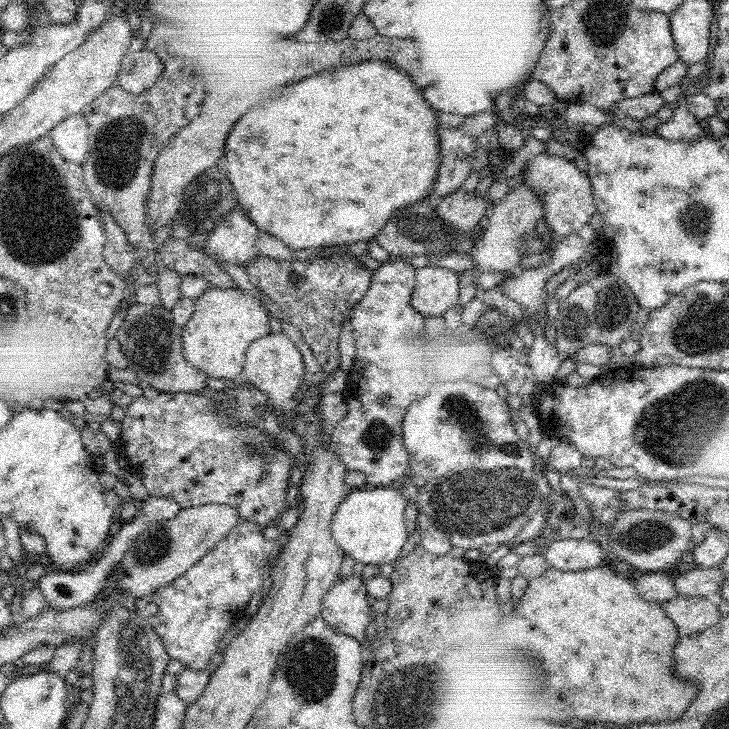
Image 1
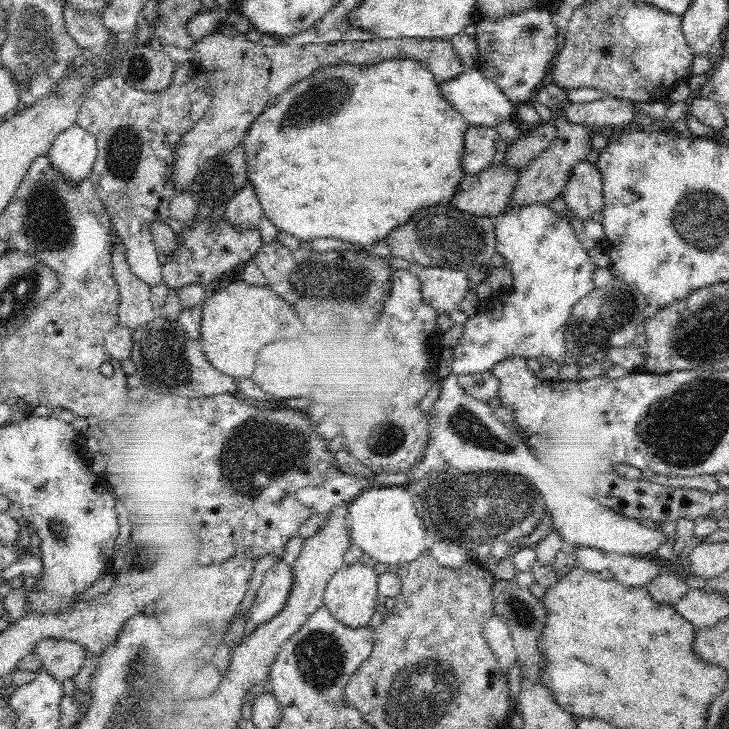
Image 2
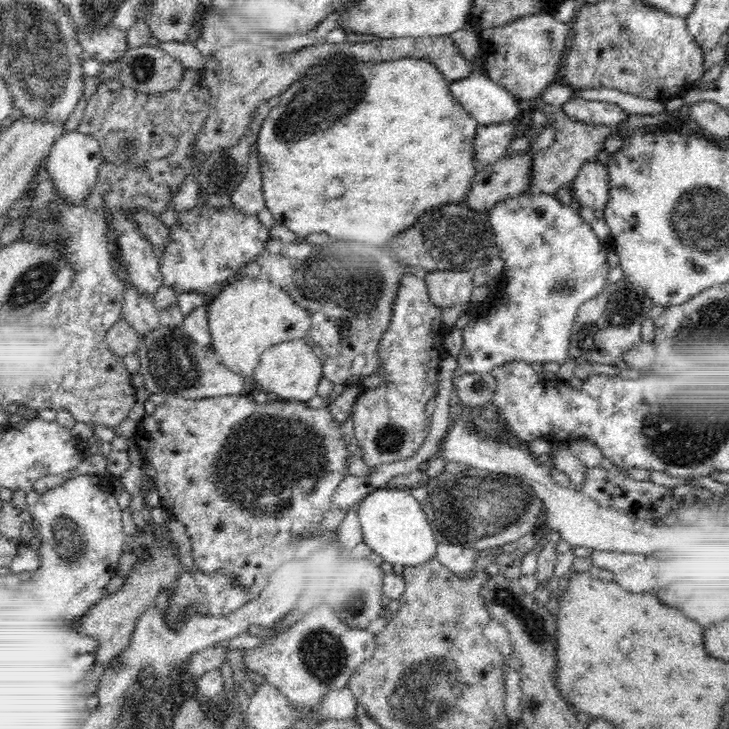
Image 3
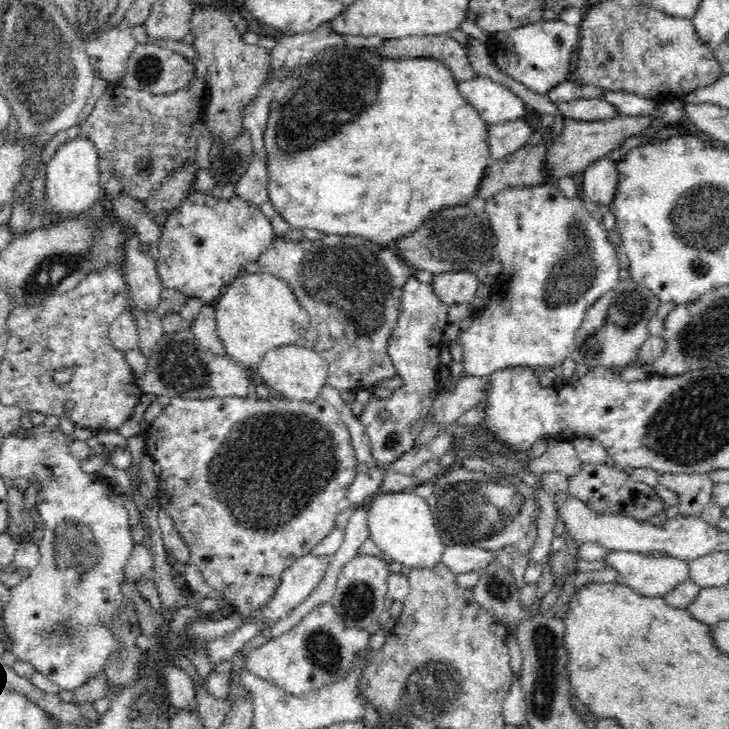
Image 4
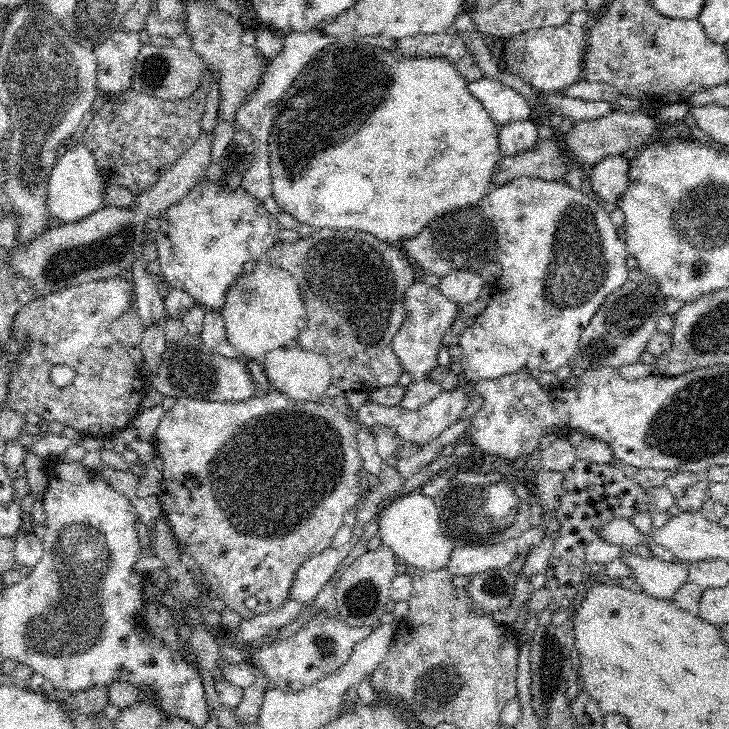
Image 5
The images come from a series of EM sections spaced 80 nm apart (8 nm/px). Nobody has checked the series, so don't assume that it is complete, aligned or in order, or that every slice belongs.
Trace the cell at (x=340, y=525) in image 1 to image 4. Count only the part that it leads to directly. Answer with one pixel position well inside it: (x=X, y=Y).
(x=402, y=524)

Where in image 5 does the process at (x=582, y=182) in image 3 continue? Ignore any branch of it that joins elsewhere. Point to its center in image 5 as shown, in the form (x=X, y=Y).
(x=609, y=179)

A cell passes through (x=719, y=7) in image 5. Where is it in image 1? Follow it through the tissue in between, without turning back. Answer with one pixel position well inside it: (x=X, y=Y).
(x=691, y=23)

